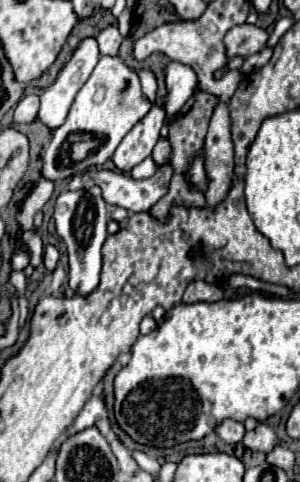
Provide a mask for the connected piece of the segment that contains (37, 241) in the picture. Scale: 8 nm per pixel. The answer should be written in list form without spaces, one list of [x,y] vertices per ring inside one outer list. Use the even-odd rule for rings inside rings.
[[[29,229],[23,233],[23,241],[27,243],[31,251],[31,263],[37,267],[43,261],[43,243],[41,243],[41,231],[39,229]]]

